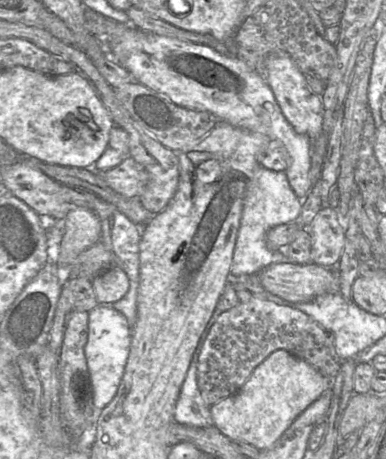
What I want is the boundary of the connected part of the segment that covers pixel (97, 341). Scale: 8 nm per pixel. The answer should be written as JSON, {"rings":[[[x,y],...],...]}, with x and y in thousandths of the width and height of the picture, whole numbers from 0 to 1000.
{"rings":[[[254,664],[231,678],[228,739],[220,778],[238,843],[238,871],[249,895],[264,895],[298,865],[321,817],[339,749],[339,717],[308,678]]]}

